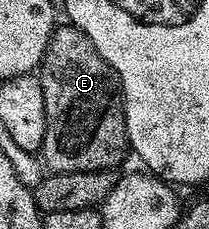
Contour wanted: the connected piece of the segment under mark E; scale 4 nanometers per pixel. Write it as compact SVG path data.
M62 23L50 36L36 76L44 91L46 134L41 160L50 173L114 171L130 149L122 82L100 51L75 25Z

